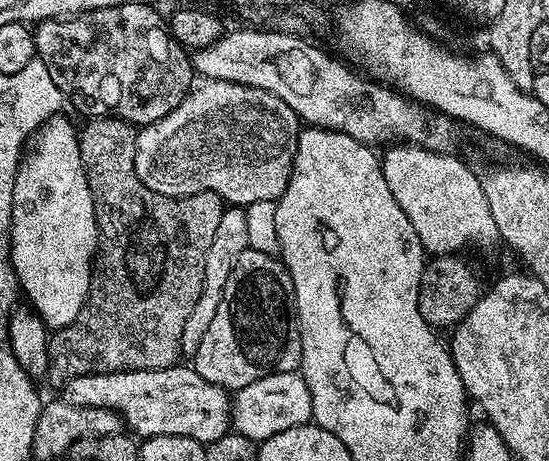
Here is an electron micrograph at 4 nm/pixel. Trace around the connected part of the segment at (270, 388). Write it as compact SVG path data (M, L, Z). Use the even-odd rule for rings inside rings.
M299 371L271 372L258 382L250 382L250 386L235 389L231 401L231 427L257 442L266 441L274 434L282 434L282 430L290 430L312 420L310 386L306 386Z

